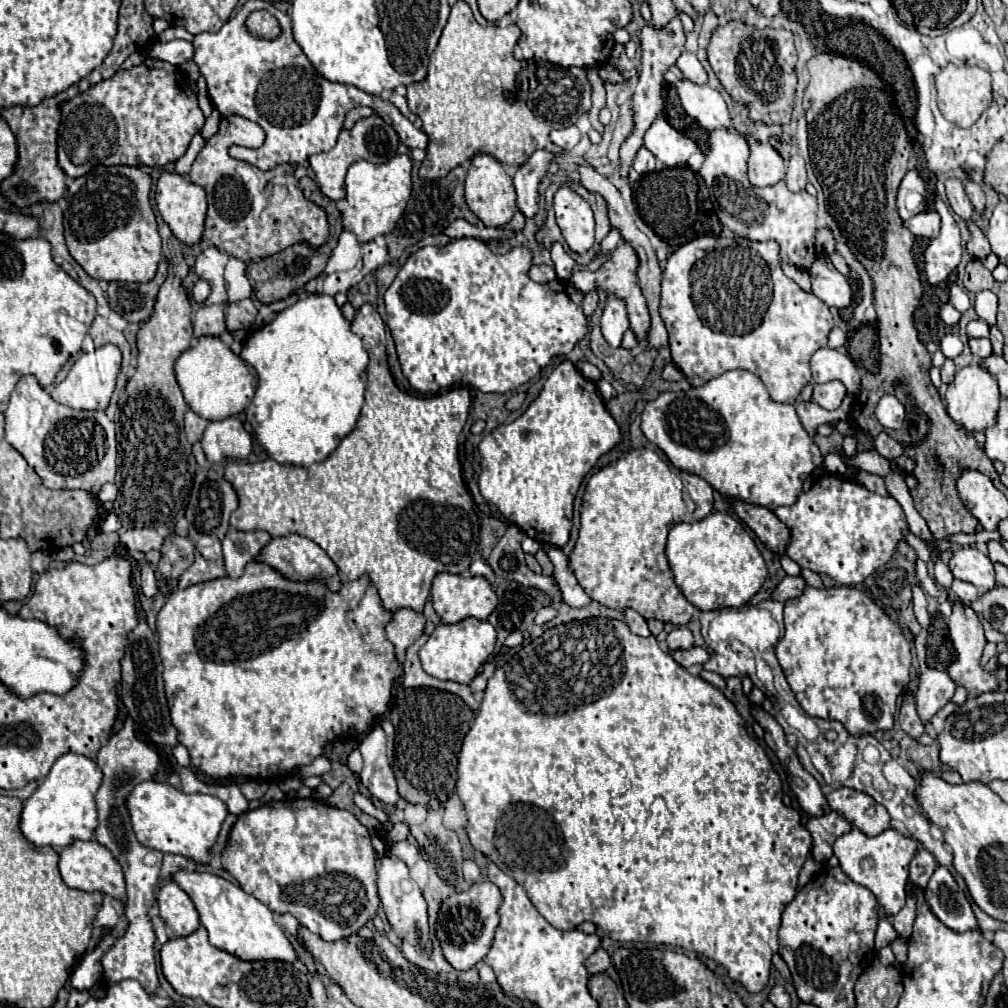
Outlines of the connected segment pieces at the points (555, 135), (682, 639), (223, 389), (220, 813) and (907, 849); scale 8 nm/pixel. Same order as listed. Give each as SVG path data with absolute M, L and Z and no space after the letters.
M574 125L568 129L558 129L550 133L550 141L566 153L566 151L572 151L572 147L580 141L580 131Z
M676 627L674 631L670 631L670 635L668 635L668 647L672 651L694 647L694 635L692 635L692 631L688 627Z
M212 335L198 337L196 345L186 349L176 359L176 379L188 407L208 421L218 421L220 417L238 415L244 411L252 401L258 385L258 377L250 373L248 363L242 361L240 355L236 355L224 341Z
M144 781L128 797L128 811L136 839L150 849L160 853L182 855L196 861L198 865L208 865L212 857L212 845L218 841L222 823L228 817L228 805L212 795L192 793L186 795L172 785Z
M852 829L844 837L838 837L834 843L834 855L840 861L842 871L858 885L870 889L878 903L884 907L886 913L896 915L906 901L906 881L908 881L908 865L920 847L918 841L912 837L902 835L900 831L888 829L876 837L868 837L858 829Z

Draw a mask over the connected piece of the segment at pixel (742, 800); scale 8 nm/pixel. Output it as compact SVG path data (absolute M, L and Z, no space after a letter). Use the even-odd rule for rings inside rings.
M590 617L584 621L570 621L564 625L558 625L554 629L548 629L540 639L524 645L514 659L506 661L504 665L496 667L494 675L488 679L486 691L484 691L484 699L480 705L480 711L468 731L468 735L464 737L464 745L458 757L458 781L456 781L456 791L464 803L466 815L468 815L468 837L474 845L474 849L482 851L490 861L494 861L506 875L510 875L514 881L518 881L526 893L528 899L534 903L534 907L538 909L538 913L556 929L560 931L570 931L576 929L580 923L584 921L592 921L596 927L600 927L610 939L620 941L620 943L628 943L628 941L640 941L640 943L664 943L664 945L676 945L682 947L686 951L696 951L696 953L704 953L706 957L714 959L716 963L724 965L728 975L734 981L740 981L750 993L758 993L764 989L764 985L768 983L770 977L770 965L772 965L772 955L778 951L778 927L780 927L780 917L782 911L786 909L786 905L794 899L796 895L796 883L798 883L798 871L804 865L804 861L810 857L810 847L812 847L812 837L810 833L800 825L800 815L794 809L784 807L782 803L782 783L778 773L774 771L766 751L748 735L748 731L744 729L744 721L738 715L736 707L730 705L730 701L722 695L720 689L716 689L714 685L710 685L708 681L690 675L682 665L676 665L676 661L672 661L672 657L668 653L664 653L654 637L638 637L630 631L630 627L624 621L618 619L608 619L608 617ZM576 637L574 645L570 647L568 639Z

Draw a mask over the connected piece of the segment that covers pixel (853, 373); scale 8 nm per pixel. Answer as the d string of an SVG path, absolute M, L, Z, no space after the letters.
M822 347L812 355L810 365L814 383L840 381L846 385L850 397L860 395L860 371L844 351Z

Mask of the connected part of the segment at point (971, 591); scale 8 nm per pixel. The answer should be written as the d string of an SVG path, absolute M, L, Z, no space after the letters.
M954 579L954 583L952 583L950 591L952 591L958 599L962 599L964 603L974 603L974 601L978 599L978 595L980 595L980 591L978 591L972 583L958 581L958 579Z

